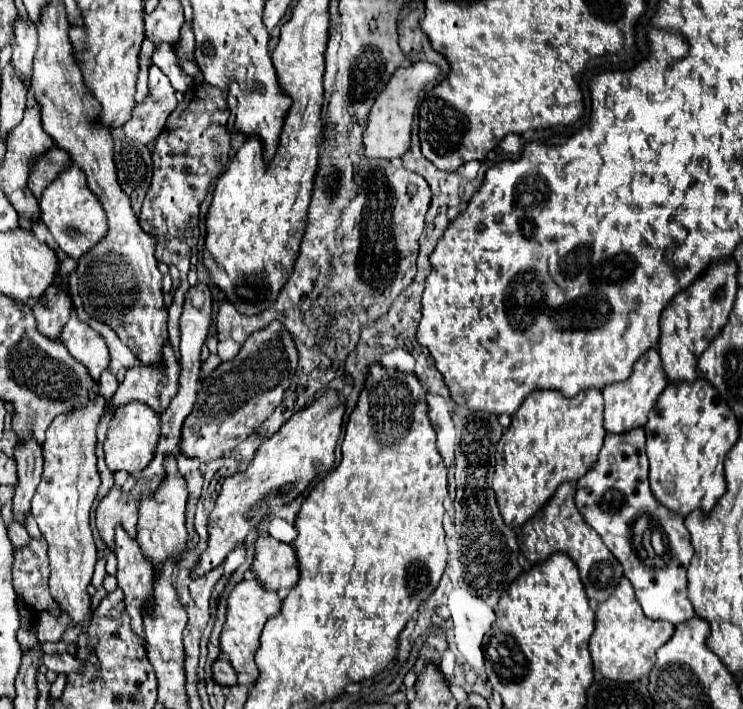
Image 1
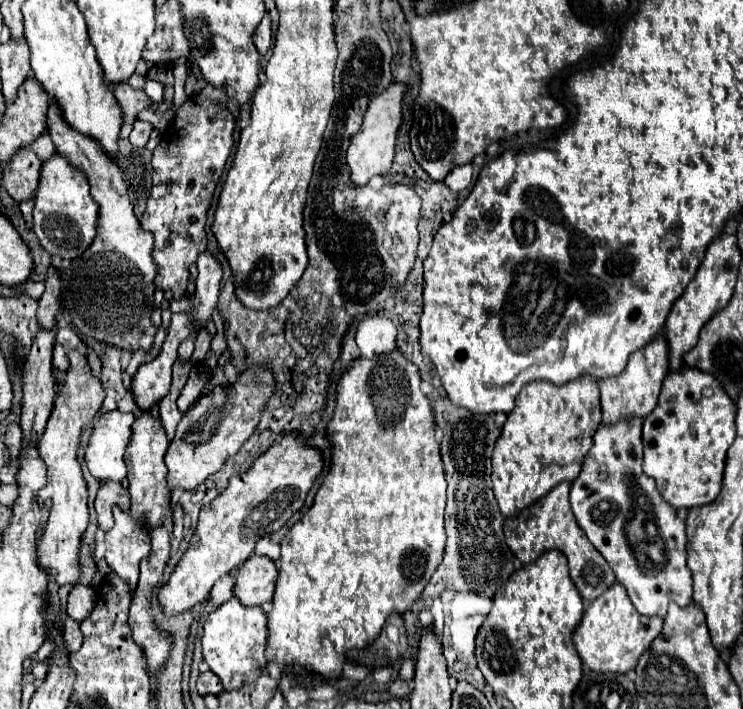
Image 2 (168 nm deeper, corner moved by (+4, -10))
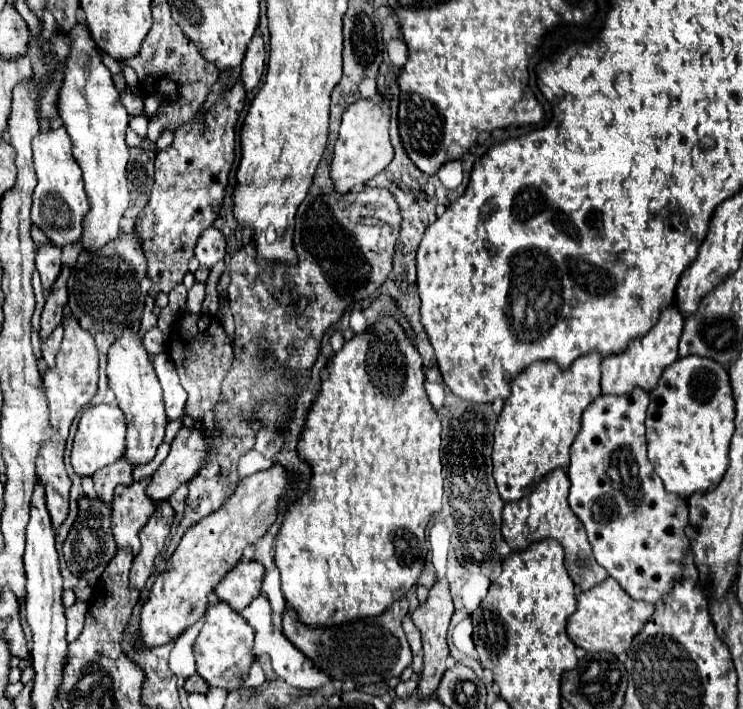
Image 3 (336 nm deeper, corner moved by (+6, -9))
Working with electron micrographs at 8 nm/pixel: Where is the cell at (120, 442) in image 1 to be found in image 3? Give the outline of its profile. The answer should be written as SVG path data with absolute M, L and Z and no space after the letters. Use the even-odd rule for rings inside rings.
M102 403L102 405L88 407L82 413L82 419L78 423L78 431L76 431L74 447L72 447L72 455L70 455L74 471L82 477L90 477L100 467L106 467L106 465L114 463L116 459L124 457L124 433L126 433L126 419L118 405Z

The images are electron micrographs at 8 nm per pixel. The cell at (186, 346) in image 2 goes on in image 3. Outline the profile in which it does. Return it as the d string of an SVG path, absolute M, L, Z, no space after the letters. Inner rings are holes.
M208 227L196 245L196 259L208 268L212 268L226 255L226 241L216 227Z

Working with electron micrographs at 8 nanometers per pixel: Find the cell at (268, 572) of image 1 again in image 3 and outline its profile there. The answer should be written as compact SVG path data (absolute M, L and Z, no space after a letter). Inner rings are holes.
M240 561L214 591L234 611L242 611L260 595L264 571L264 565L258 561Z

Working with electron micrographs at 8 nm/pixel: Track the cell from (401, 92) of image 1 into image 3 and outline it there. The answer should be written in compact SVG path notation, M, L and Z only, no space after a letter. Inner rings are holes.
M382 97L358 99L354 105L346 109L346 113L342 115L340 135L334 147L334 159L330 165L332 167L330 175L340 195L348 193L354 185L366 183L368 179L372 179L390 165L394 151L388 139L388 123L390 123L390 103Z

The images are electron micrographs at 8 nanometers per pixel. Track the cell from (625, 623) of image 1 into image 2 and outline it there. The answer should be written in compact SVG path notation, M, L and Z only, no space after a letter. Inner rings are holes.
M612 584L586 608L572 640L582 662L594 672L630 672L638 664L638 654L650 648L652 640L662 632L660 616L642 616L630 602L622 584Z

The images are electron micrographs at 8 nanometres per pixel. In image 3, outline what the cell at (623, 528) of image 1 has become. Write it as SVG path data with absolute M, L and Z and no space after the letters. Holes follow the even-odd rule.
M632 391L632 395L622 395L622 397L598 397L592 407L588 407L582 415L582 429L580 429L580 435L576 435L574 443L572 443L572 449L570 449L570 467L568 467L568 477L570 477L570 497L568 497L568 503L574 511L574 515L584 523L586 527L586 535L588 535L588 541L592 545L592 551L594 551L594 557L596 561L608 571L610 577L614 577L620 587L636 601L644 601L644 603L658 603L660 599L664 599L664 595L668 595L668 591L672 591L674 583L682 579L682 563L688 555L688 549L690 549L690 539L686 537L684 529L688 527L688 503L686 499L678 497L678 495L670 495L664 491L664 485L662 485L662 479L654 473L652 465L648 463L648 457L646 457L646 439L644 439L644 419L646 419L646 409L648 409L648 403L650 403L650 397L646 391Z

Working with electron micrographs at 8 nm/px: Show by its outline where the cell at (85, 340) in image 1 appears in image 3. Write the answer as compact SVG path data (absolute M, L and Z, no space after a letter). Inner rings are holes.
M58 325L58 327L54 329L54 333L50 335L50 339L46 341L46 345L44 345L44 353L42 353L42 357L44 357L44 361L46 361L48 367L54 367L54 357L56 357L58 349L60 349L62 333L64 333L64 327Z

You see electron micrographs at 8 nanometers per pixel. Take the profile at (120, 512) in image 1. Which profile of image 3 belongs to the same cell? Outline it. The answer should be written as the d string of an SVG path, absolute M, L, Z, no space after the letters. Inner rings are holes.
M122 457L116 463L96 471L96 475L92 475L92 479L94 479L94 489L96 489L98 499L108 503L108 507L110 507L114 489L118 485L132 485L132 465Z

